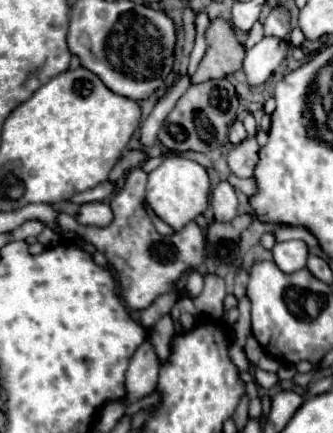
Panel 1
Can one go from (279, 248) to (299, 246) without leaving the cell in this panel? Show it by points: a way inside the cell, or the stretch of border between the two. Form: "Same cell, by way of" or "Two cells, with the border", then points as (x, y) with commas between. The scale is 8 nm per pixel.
Same cell, by way of (289, 246)

